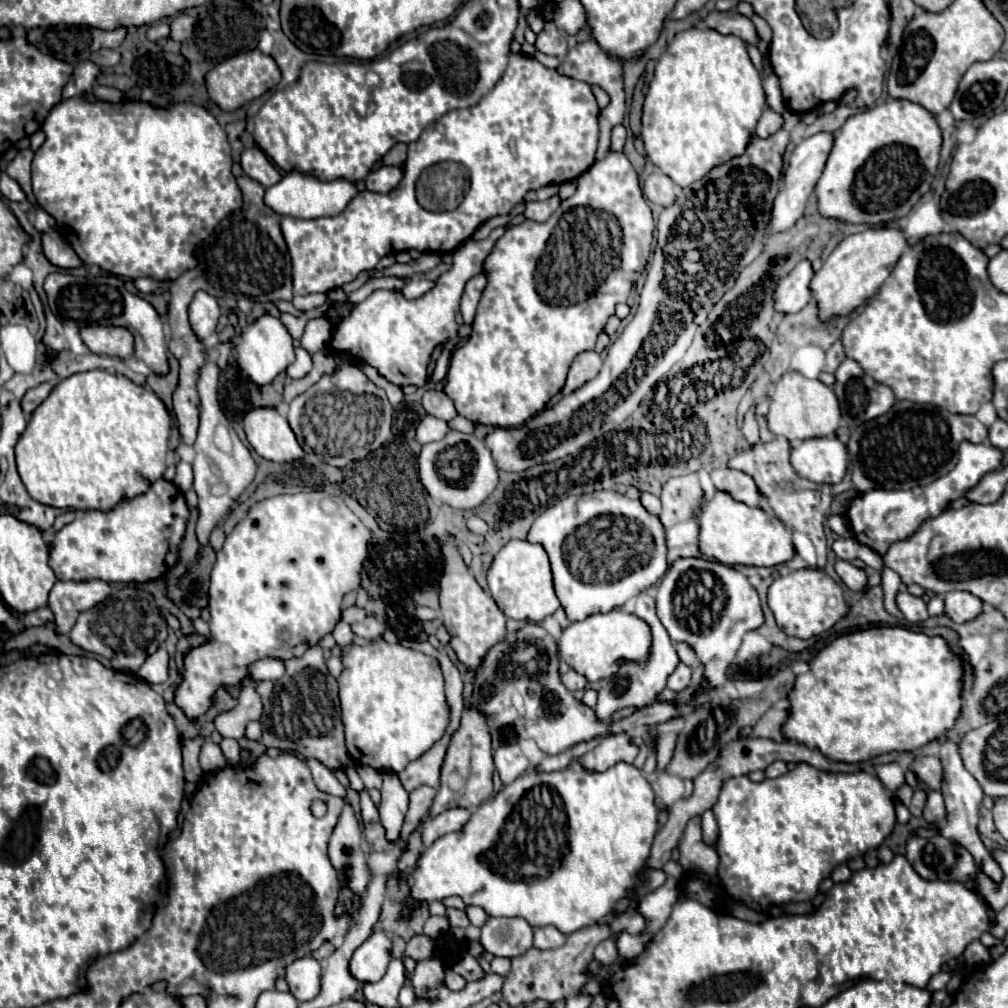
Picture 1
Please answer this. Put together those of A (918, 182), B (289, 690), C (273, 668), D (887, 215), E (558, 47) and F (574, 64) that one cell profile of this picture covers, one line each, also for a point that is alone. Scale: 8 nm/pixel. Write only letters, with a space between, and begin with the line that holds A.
A D
B
C
E
F

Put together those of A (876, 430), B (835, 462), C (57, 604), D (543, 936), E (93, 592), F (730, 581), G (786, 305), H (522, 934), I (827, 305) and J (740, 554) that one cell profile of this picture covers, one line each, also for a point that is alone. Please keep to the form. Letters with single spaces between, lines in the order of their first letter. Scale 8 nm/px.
A
B
C E
D
F
G
H
I
J

